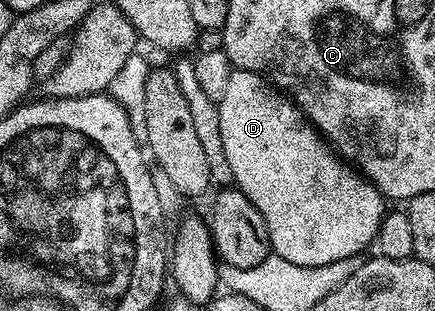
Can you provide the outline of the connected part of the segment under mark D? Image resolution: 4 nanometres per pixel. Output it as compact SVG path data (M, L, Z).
M238 68L230 74L226 95L218 103L222 150L226 150L226 159L230 161L232 184L262 214L275 255L294 266L317 268L360 256L363 248L375 241L386 211L386 197L333 151L300 107L276 85L256 72Z

